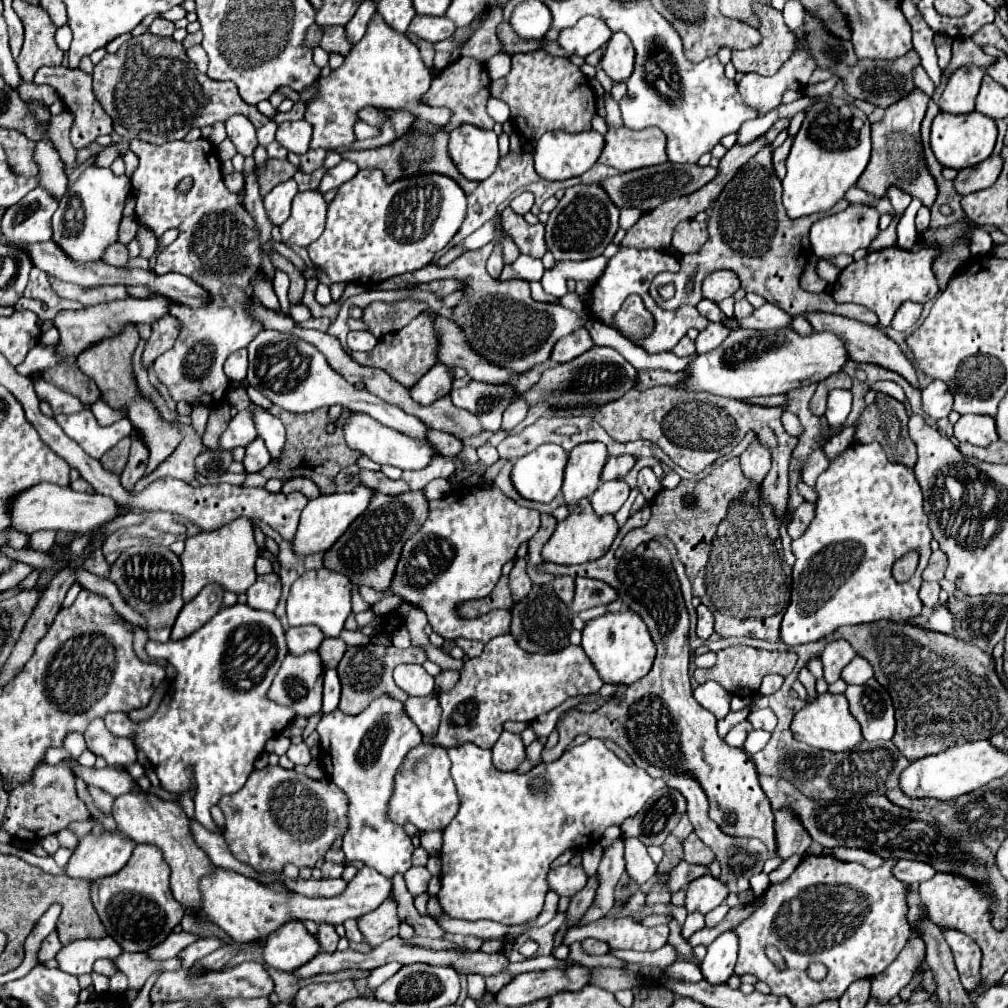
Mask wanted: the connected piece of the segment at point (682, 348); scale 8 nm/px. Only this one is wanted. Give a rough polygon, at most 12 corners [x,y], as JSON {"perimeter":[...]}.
{"perimeter":[[689,337],[675,345],[677,357],[689,357],[695,353],[695,343]]}

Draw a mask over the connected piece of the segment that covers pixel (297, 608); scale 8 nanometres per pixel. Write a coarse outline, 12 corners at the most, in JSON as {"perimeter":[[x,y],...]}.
{"perimeter":[[329,569],[291,585],[291,627],[337,637],[351,613],[351,581]]}

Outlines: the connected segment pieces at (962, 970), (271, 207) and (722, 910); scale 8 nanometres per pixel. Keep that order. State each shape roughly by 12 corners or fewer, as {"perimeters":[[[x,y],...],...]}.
{"perimeters":[[[941,929],[967,991],[981,981],[981,949],[957,929]],[[281,183],[265,197],[273,225],[287,221],[297,183]],[[726,902],[706,914],[710,928],[723,920],[730,907]]]}

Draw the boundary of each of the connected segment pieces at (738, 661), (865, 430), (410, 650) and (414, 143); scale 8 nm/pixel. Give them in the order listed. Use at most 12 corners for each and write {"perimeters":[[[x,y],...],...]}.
{"perimeters":[[[753,647],[717,651],[695,681],[753,697],[765,675],[789,675],[795,653]],[[877,393],[857,421],[855,441],[883,445],[891,461],[913,467],[917,447],[907,409]],[[347,647],[339,661],[341,703],[361,713],[389,693],[407,701],[393,681],[401,663],[425,663],[419,647]],[[415,121],[399,141],[345,151],[359,169],[381,169],[385,179],[419,173],[453,177],[465,195],[467,181],[447,155],[439,127]]]}

